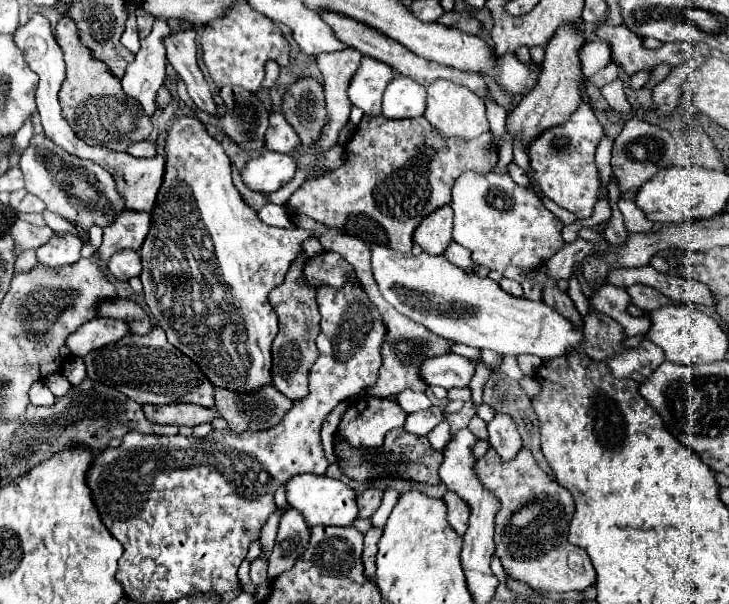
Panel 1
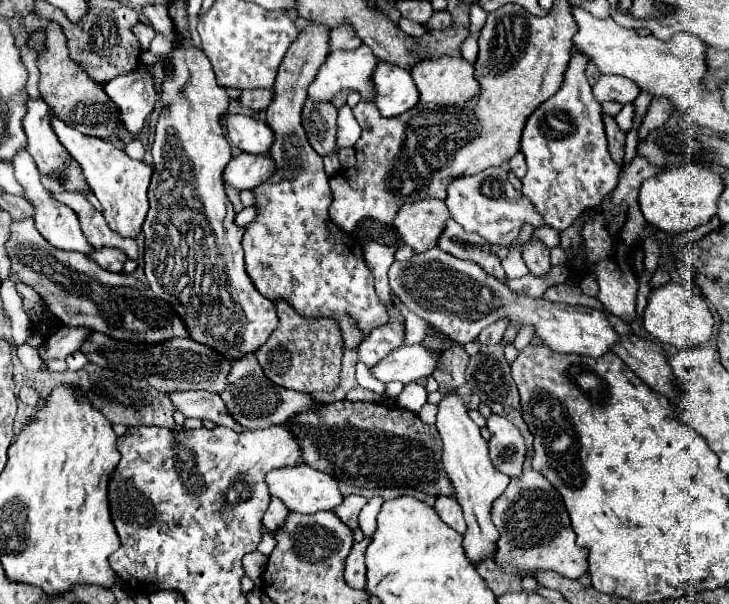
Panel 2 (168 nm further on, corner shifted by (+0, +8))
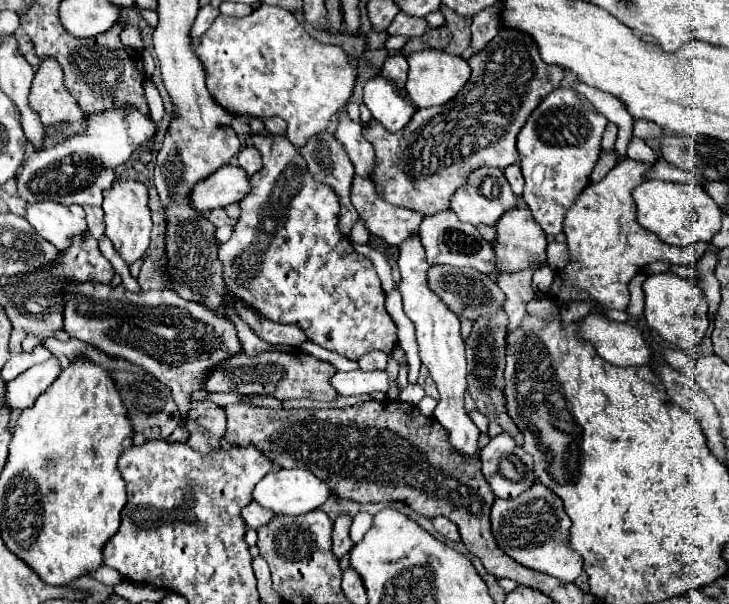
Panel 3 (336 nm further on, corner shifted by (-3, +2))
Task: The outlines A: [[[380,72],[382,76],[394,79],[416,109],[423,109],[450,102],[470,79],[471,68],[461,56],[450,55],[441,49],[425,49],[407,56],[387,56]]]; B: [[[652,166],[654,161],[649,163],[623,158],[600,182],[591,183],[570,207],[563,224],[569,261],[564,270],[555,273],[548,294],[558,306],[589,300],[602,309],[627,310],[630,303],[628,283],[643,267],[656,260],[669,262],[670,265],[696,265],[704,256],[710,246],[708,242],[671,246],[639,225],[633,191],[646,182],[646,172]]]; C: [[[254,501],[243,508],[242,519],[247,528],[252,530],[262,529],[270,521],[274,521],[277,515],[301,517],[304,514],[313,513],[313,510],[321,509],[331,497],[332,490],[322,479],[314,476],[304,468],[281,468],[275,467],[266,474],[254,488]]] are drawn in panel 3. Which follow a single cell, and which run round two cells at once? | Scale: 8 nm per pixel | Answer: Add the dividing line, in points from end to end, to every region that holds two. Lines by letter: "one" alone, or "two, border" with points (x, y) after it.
A: two, border (406, 56), (408, 70), (404, 89)
B: one
C: two, border (254, 501), (266, 507), (277, 514)

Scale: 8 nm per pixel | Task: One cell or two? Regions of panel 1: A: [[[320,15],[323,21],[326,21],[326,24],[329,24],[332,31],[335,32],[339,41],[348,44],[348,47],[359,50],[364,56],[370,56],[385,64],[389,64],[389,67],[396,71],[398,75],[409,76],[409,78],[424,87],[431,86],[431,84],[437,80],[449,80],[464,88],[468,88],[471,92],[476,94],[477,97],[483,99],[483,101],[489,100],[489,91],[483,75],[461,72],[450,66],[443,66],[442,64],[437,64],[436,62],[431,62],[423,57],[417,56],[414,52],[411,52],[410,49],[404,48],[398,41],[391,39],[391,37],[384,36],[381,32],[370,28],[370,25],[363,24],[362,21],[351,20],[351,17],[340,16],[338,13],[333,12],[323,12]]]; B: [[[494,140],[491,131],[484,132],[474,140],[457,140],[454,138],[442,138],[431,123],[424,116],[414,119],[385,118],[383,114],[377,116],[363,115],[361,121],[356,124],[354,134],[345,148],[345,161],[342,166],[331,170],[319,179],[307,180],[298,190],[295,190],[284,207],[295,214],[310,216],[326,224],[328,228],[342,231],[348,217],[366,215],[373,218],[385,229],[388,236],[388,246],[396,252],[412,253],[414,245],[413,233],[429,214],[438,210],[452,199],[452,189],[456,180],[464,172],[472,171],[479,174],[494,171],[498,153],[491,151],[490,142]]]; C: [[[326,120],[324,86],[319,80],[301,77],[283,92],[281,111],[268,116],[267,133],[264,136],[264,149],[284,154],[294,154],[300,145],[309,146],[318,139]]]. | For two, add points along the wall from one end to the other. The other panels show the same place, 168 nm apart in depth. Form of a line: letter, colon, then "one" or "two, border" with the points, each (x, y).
A: one
B: one
C: two, border (280, 111), (298, 134), (301, 144)

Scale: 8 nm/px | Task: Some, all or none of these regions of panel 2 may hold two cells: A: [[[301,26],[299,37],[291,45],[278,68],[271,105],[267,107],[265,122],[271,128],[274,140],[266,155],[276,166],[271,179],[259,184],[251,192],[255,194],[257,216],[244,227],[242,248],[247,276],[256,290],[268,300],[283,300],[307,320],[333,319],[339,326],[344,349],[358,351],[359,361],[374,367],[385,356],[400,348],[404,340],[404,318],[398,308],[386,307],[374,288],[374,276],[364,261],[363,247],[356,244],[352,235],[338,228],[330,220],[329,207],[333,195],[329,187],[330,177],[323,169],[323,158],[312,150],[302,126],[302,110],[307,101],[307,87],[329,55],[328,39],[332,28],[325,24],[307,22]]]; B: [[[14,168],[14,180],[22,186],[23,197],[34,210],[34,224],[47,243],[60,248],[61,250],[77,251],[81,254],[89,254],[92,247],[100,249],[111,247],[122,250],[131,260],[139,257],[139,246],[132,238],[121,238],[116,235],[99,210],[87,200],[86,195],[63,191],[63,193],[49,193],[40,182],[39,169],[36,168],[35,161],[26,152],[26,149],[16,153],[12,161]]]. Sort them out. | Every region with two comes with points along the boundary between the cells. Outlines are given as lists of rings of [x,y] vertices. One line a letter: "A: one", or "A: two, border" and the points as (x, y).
A: two, border (389, 308), (387, 310), (387, 322), (372, 330), (356, 349)
B: two, border (51, 195), (64, 202), (76, 214), (82, 233), (92, 246)

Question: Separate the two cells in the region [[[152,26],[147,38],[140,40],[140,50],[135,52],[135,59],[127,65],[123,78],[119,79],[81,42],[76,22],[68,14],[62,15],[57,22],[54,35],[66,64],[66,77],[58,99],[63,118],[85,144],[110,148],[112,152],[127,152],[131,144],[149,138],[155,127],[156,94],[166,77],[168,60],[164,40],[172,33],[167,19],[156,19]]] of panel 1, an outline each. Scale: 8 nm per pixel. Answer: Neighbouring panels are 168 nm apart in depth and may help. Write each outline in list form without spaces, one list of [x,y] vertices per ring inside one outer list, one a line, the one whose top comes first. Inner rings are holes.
[[[68,14],[57,22],[54,35],[66,64],[66,77],[58,99],[62,116],[75,135],[87,145],[110,148],[112,152],[127,152],[131,144],[147,140],[155,127],[154,116],[148,116],[140,103],[124,95],[121,80],[112,75],[104,62],[92,56],[91,50],[80,40],[76,22]]]
[[[156,19],[153,23],[153,29],[147,38],[140,40],[140,50],[136,51],[135,59],[127,65],[121,84],[123,85],[124,95],[131,97],[140,103],[140,107],[148,116],[157,114],[157,105],[155,103],[157,91],[163,86],[166,77],[165,68],[167,66],[166,48],[164,40],[171,35],[171,28],[167,19]]]

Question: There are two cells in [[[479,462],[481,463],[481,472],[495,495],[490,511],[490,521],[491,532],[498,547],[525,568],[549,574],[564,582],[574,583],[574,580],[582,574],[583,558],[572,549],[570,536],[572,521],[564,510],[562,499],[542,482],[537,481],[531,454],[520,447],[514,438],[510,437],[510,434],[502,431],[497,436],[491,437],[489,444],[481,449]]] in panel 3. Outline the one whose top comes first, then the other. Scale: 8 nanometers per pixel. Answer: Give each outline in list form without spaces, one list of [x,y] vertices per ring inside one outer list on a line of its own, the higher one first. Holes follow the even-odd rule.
[[[503,431],[497,436],[491,437],[489,444],[481,449],[479,462],[481,463],[481,472],[488,481],[492,493],[497,498],[516,498],[537,481],[533,471],[531,454],[526,452],[523,447],[520,447],[514,438],[510,437],[510,434]]]
[[[535,481],[516,498],[495,497],[490,521],[491,532],[498,547],[518,564],[569,583],[574,583],[582,574],[583,558],[571,545],[572,521],[564,510],[562,499],[542,482]]]

